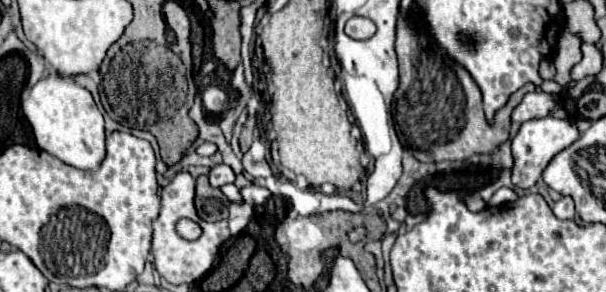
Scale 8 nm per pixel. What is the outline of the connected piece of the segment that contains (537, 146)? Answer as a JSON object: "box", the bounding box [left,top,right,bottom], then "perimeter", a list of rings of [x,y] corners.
{"box":[513,116,579,188],"perimeter":[[[545,116],[539,120],[523,122],[517,136],[513,138],[513,184],[519,188],[531,188],[547,168],[547,164],[557,156],[561,150],[571,146],[579,138],[579,130],[569,120],[559,120],[553,116]]]}

